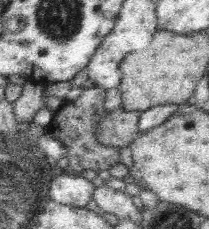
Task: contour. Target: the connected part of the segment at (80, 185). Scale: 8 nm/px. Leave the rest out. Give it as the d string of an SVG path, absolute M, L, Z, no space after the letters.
M70 170L57 176L50 183L47 193L55 201L65 205L87 207L94 200L96 189L92 180Z

